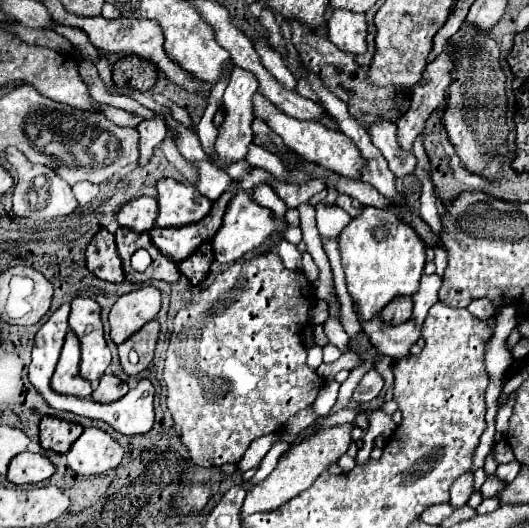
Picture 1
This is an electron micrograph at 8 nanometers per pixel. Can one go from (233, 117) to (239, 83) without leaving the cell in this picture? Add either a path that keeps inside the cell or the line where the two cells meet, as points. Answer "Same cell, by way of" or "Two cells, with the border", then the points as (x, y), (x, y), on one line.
Same cell, by way of (229, 90)

